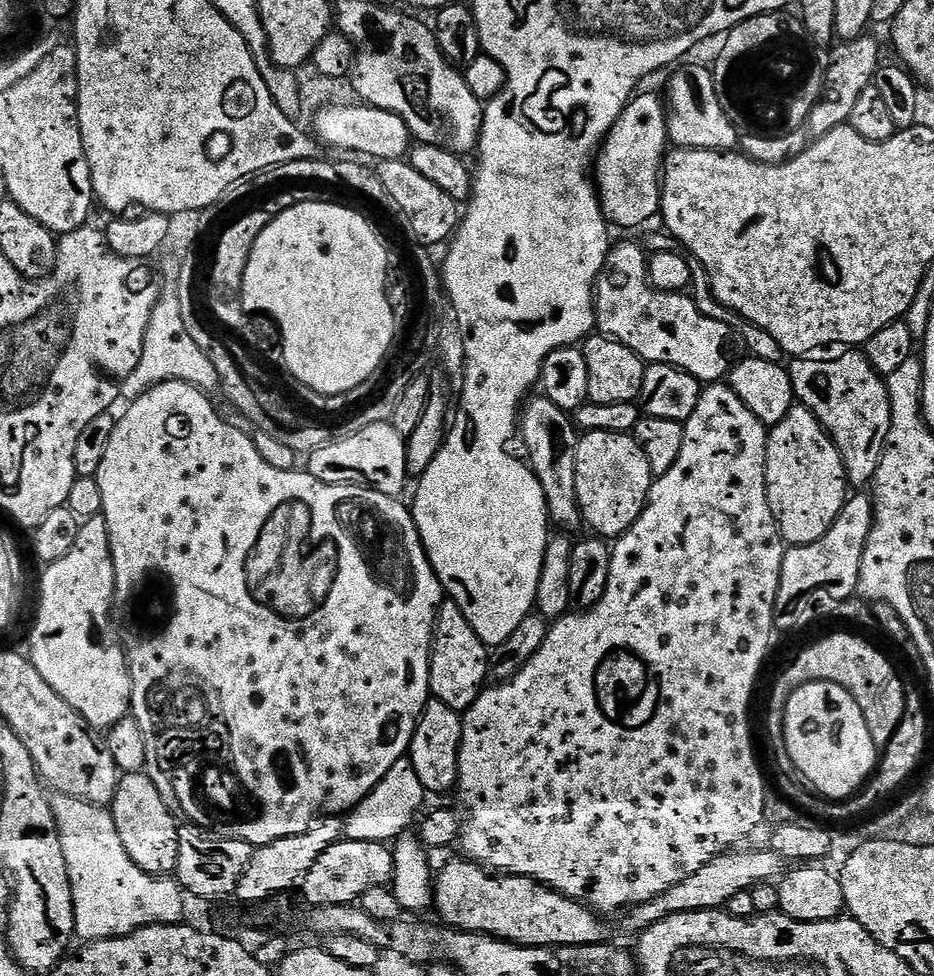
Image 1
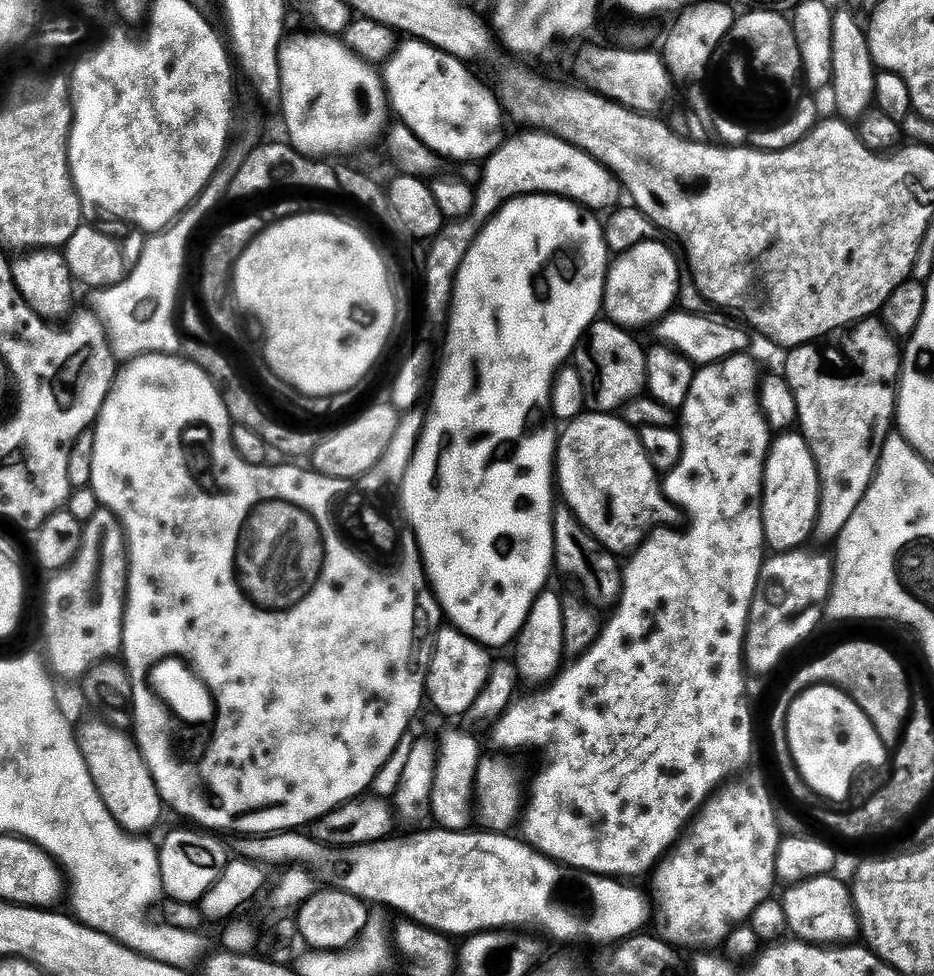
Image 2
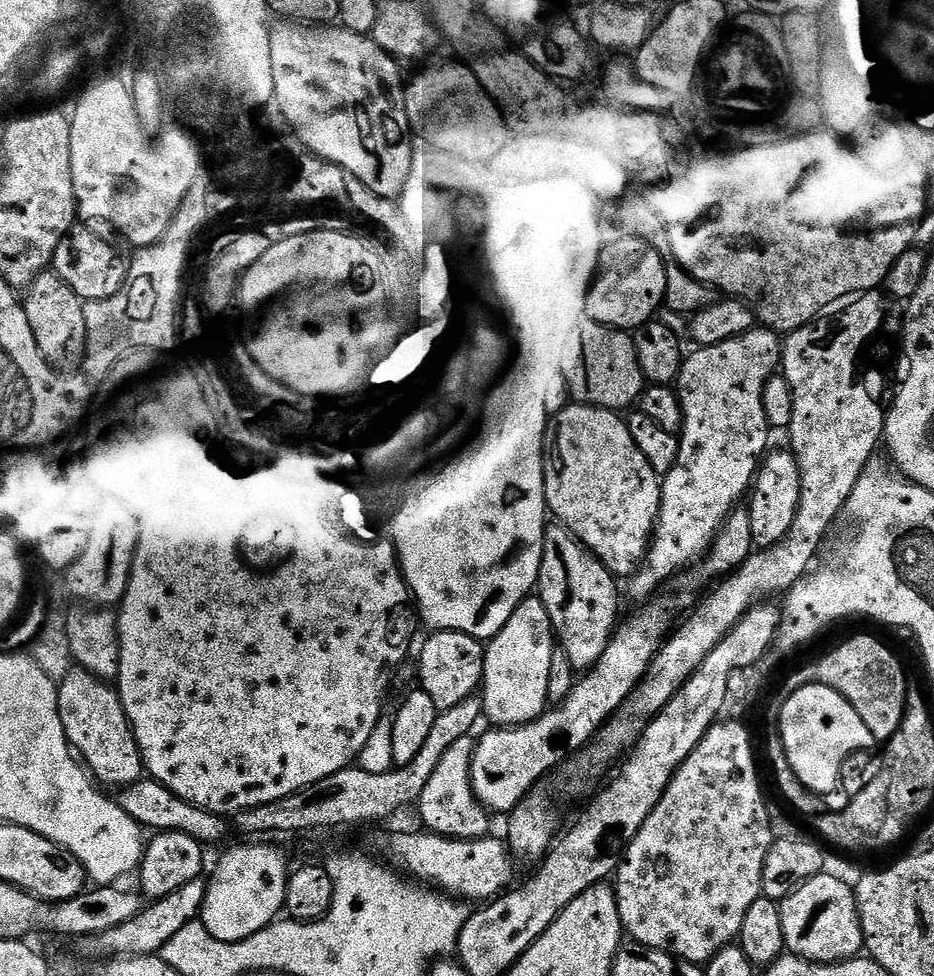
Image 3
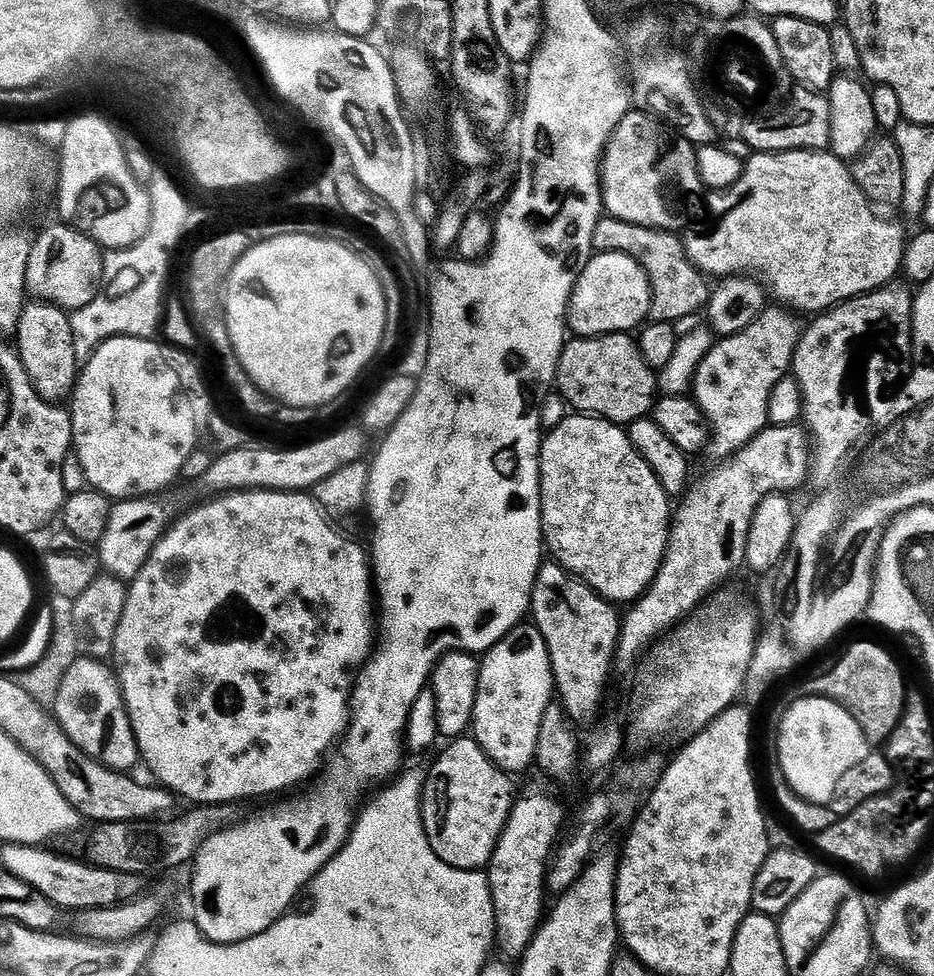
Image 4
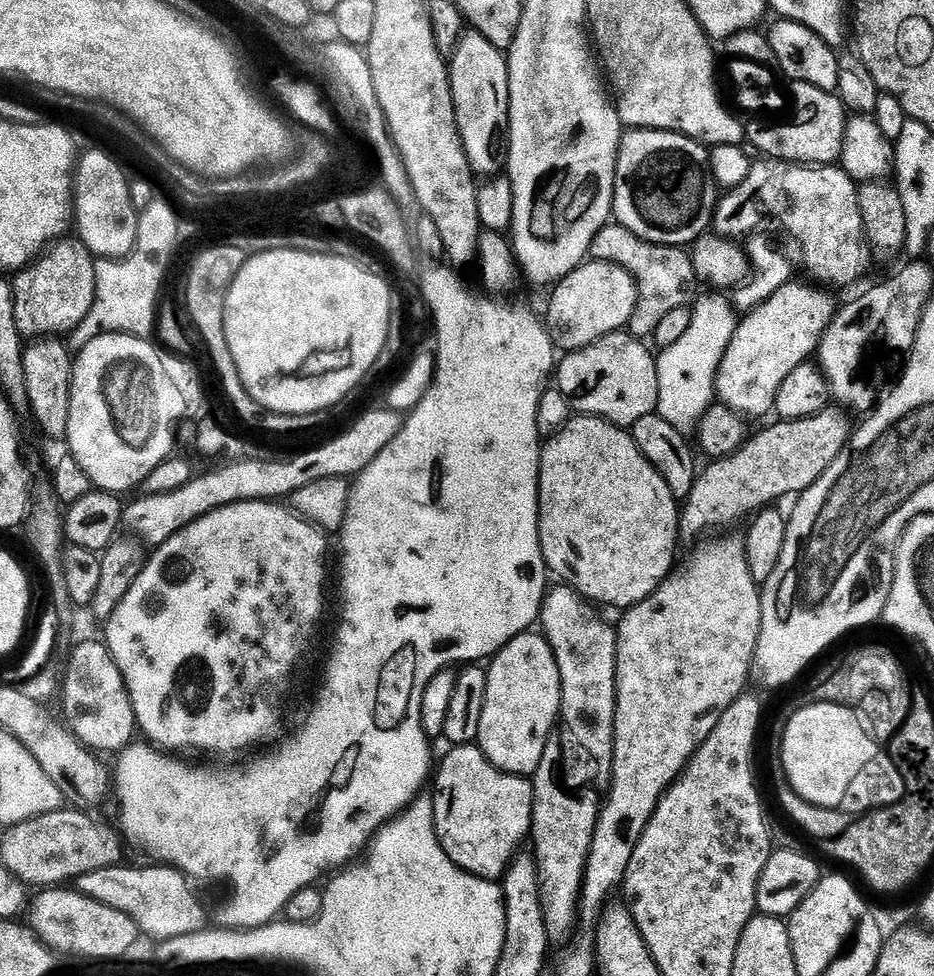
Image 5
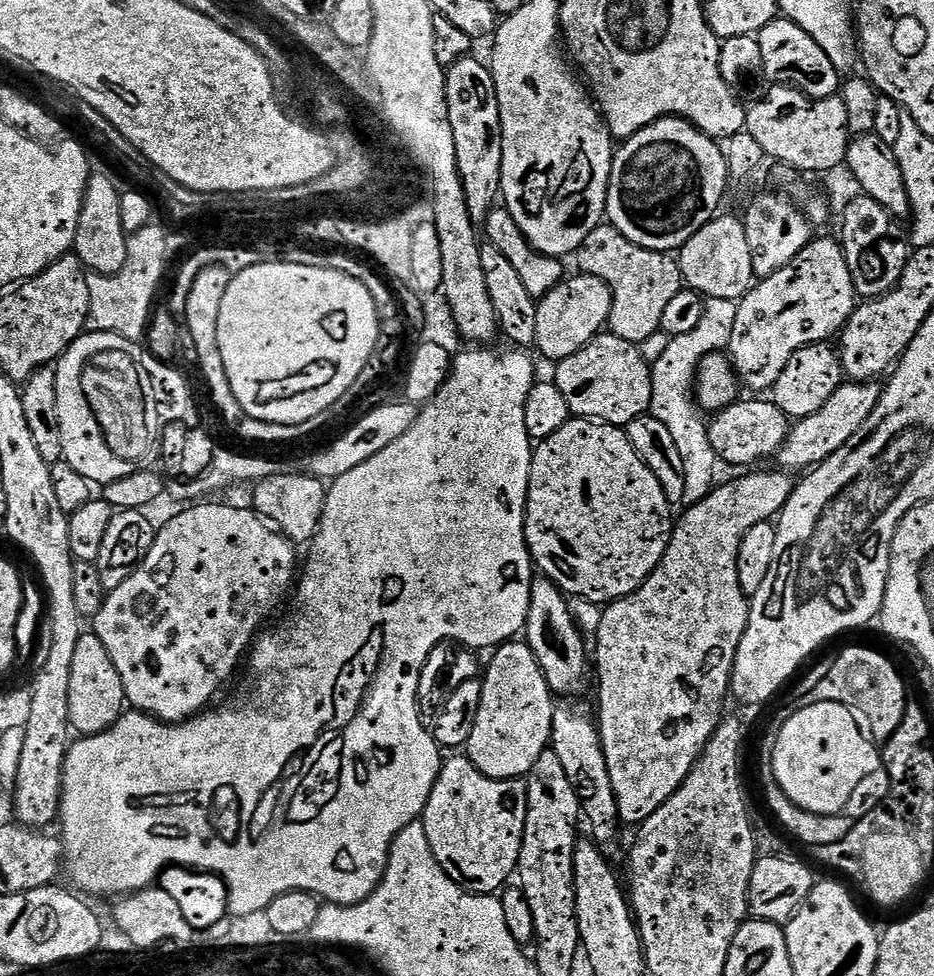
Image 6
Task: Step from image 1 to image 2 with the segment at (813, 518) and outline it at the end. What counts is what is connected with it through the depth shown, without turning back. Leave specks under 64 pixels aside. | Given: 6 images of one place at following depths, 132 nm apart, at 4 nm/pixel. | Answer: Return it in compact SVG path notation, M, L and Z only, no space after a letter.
M789 430L773 439L764 463L764 498L760 502L760 509L764 542L773 553L793 552L795 548L803 548L811 541L808 539L814 536L816 519L820 517L820 467L816 464L806 438L799 431Z

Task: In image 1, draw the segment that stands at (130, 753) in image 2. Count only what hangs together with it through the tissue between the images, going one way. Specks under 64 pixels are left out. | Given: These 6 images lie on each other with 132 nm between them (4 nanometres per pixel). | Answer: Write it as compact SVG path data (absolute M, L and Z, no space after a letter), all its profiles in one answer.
M147 771L125 772L121 775L110 811L118 838L122 838L122 846L126 846L126 854L130 854L132 861L146 870L146 874L171 877L178 862L180 828L170 810L166 810L166 802L162 802L162 794L158 794L158 786L154 786Z

